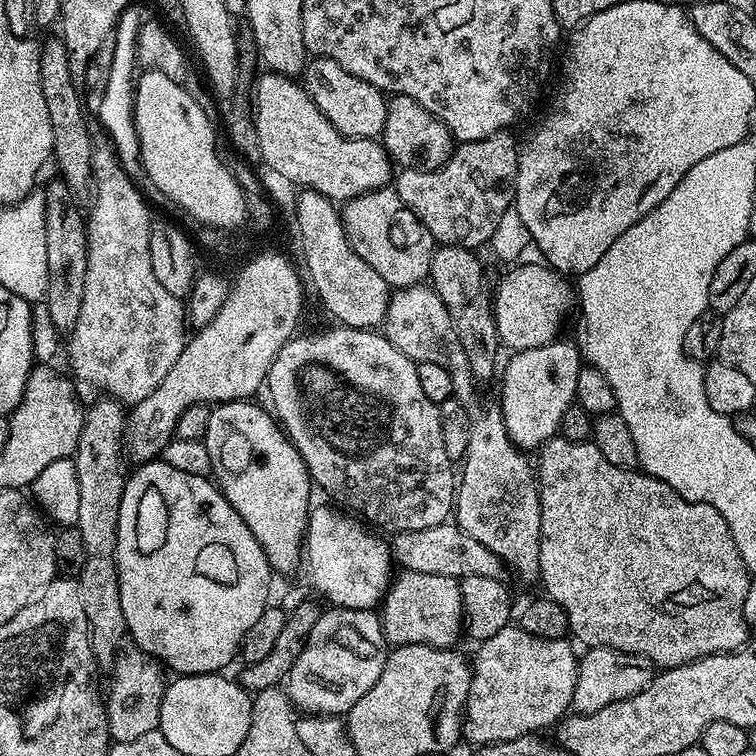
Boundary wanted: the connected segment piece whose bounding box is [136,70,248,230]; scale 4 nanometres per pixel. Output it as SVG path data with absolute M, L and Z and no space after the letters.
M155 70L139 73L136 82L136 129L140 139L140 157L144 163L144 175L168 200L173 200L184 214L193 216L199 223L212 224L215 228L236 230L248 218L244 192L231 174L227 163L216 153L216 132L212 129L213 117L203 112L190 98L180 80L170 78Z

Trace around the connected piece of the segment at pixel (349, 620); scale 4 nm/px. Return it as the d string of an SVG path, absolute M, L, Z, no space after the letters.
M332 606L327 610L321 611L318 622L314 622L314 630L310 630L310 638L306 638L306 646L302 646L302 654L290 670L286 691L293 709L301 713L340 716L378 682L390 645L384 638L381 617L373 609Z

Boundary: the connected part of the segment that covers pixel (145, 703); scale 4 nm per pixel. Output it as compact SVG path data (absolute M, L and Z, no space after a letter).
M125 643L116 653L116 661L110 669L112 685L106 688L108 731L115 743L134 742L134 738L142 738L142 734L150 734L159 729L166 687L163 671L165 669L155 656L134 643Z

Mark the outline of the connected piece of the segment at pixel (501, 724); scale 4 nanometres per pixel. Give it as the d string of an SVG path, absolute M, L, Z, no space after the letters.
M518 626L498 630L494 638L483 641L477 647L480 649L476 652L476 660L471 661L472 690L466 705L466 719L462 724L463 739L473 746L501 744L503 740L539 733L539 728L551 729L559 725L572 708L578 663L578 652L568 643L567 639L534 638L534 634L526 634L526 630Z

